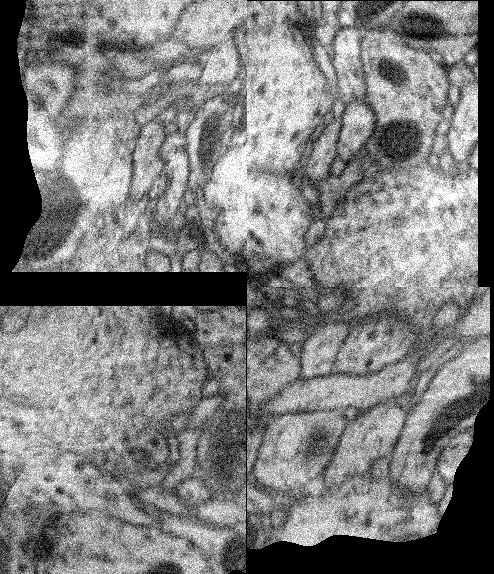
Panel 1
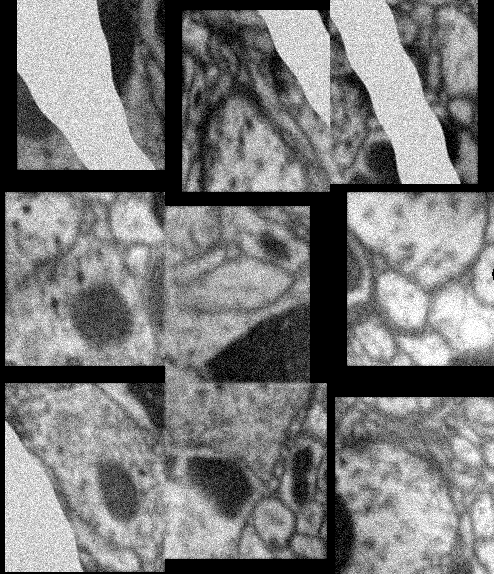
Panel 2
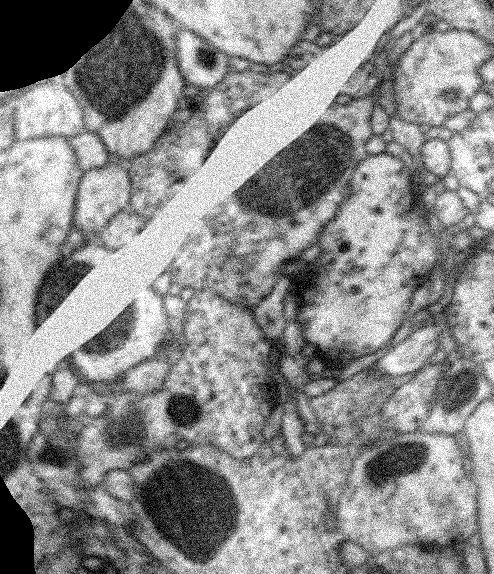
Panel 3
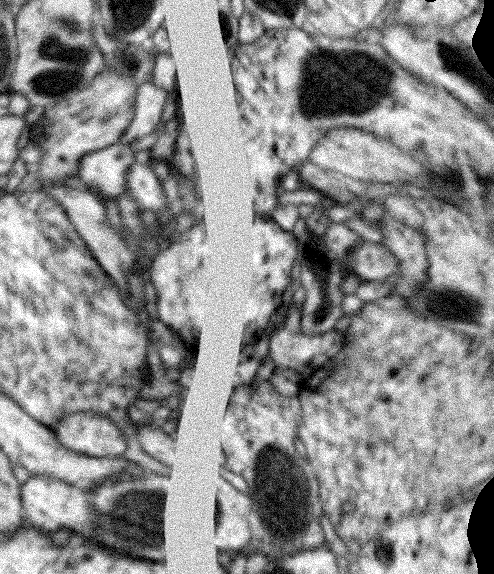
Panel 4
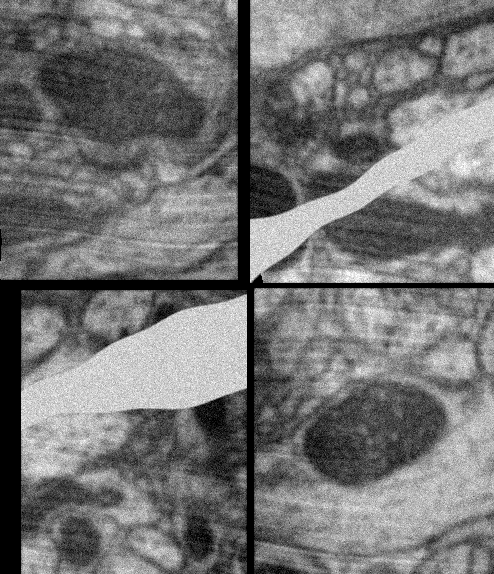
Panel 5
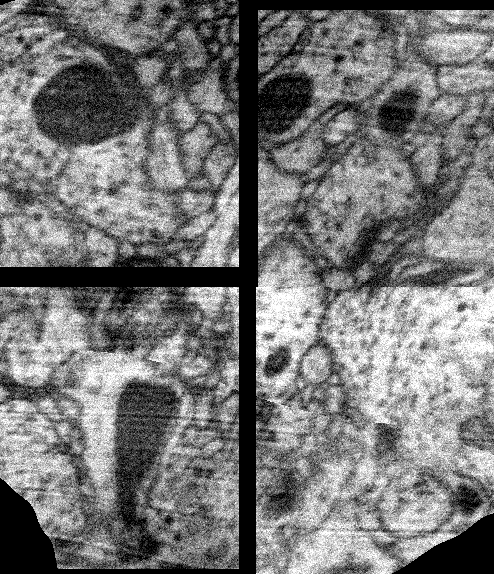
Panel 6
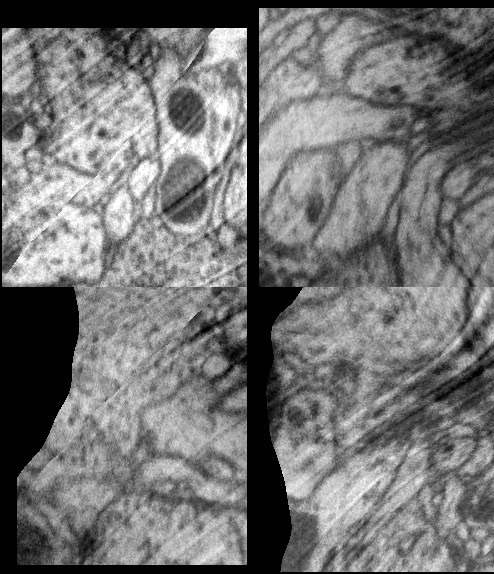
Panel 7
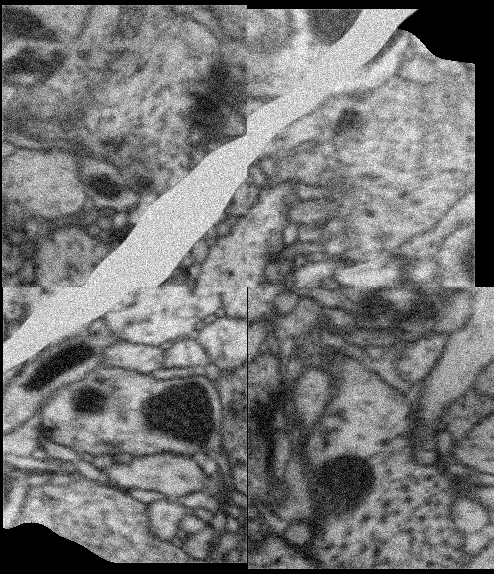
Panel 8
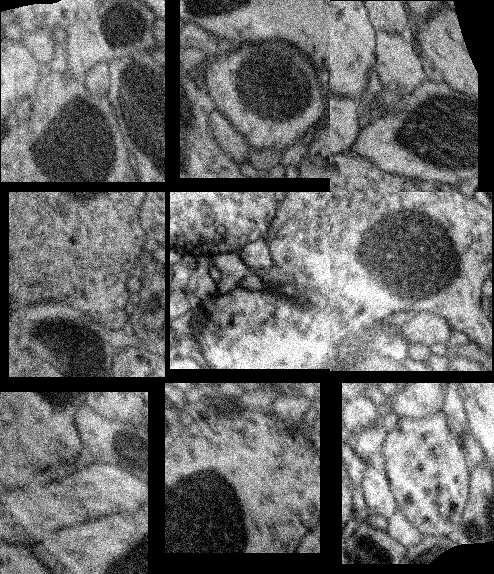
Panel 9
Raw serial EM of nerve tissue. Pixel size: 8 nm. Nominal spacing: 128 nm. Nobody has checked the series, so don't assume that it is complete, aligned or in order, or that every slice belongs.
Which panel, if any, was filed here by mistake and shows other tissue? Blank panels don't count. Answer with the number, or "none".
5

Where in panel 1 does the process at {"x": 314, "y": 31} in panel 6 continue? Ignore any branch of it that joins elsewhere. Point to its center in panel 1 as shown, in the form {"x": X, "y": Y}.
{"x": 406, "y": 83}

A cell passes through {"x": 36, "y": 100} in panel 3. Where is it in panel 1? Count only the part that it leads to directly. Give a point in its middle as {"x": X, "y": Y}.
{"x": 455, "y": 458}

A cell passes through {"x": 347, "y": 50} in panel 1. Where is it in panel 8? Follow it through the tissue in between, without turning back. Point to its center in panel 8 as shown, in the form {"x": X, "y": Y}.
{"x": 145, "y": 358}

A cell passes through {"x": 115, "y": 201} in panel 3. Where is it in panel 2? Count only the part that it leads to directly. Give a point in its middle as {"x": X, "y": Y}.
{"x": 406, "y": 305}

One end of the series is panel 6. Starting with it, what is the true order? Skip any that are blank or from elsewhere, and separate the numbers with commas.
6, 8, 7, 1, 4, 2, 9, 3

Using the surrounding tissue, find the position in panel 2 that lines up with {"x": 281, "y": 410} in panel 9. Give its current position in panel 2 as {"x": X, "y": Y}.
{"x": 419, "y": 452}

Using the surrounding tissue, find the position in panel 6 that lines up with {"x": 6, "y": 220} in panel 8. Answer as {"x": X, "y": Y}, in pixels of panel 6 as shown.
{"x": 484, "y": 201}

